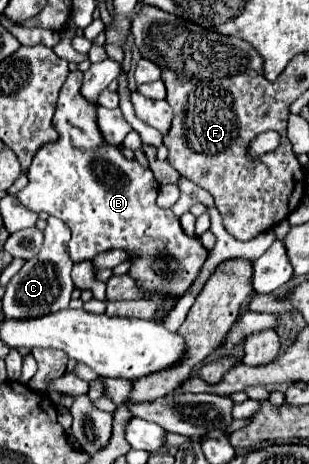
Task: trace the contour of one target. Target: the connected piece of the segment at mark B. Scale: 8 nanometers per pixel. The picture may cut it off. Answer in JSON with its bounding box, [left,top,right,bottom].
[16,72,208,324]

